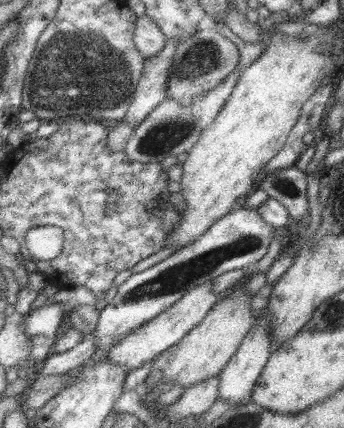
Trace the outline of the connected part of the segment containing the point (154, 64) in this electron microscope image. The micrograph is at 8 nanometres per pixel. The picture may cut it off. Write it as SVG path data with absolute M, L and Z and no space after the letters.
M177 35L171 39L166 38L165 45L161 47L159 53L145 58L141 76L122 121L131 123L134 128L137 127L147 117L147 113L151 113L155 106L167 97L169 64L179 40L181 39L177 39Z

